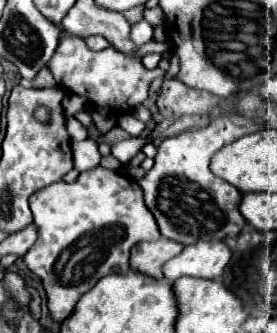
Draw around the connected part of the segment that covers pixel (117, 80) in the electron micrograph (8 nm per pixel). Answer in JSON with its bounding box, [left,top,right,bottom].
[48,35,169,111]

